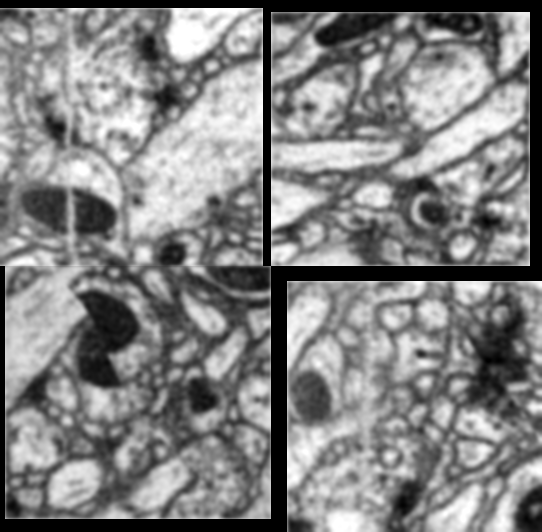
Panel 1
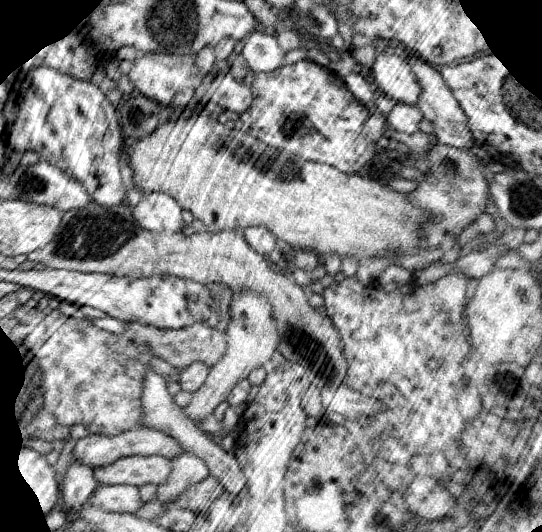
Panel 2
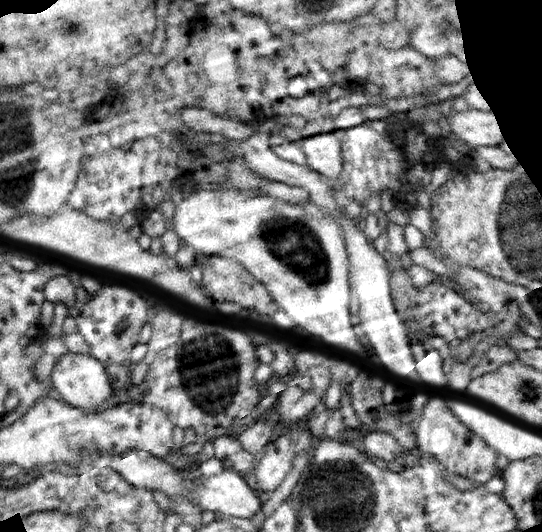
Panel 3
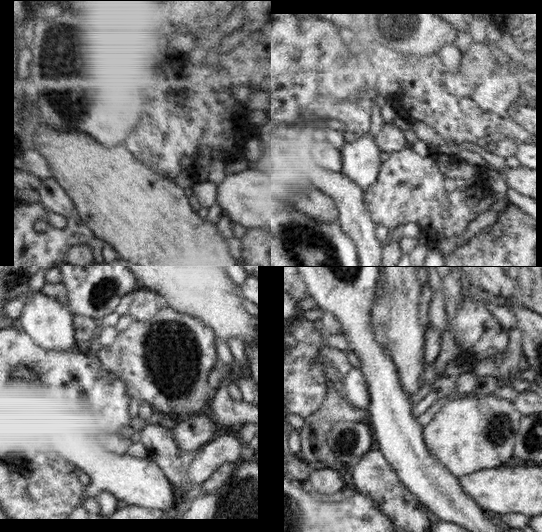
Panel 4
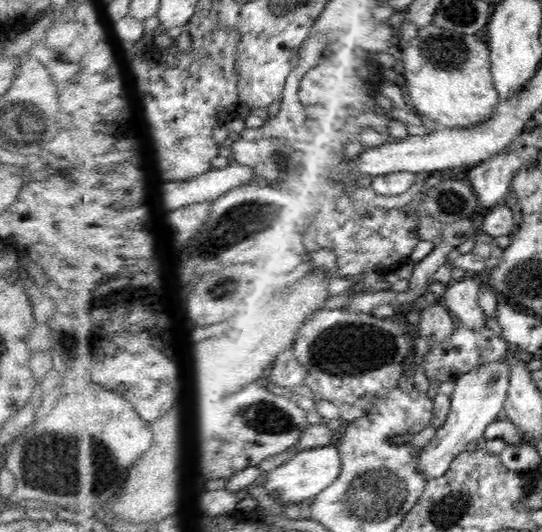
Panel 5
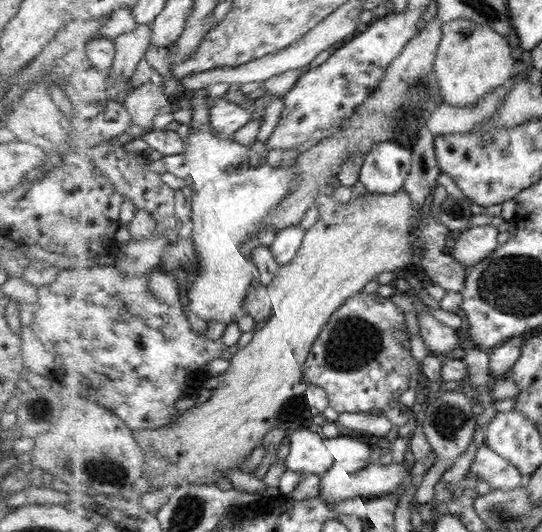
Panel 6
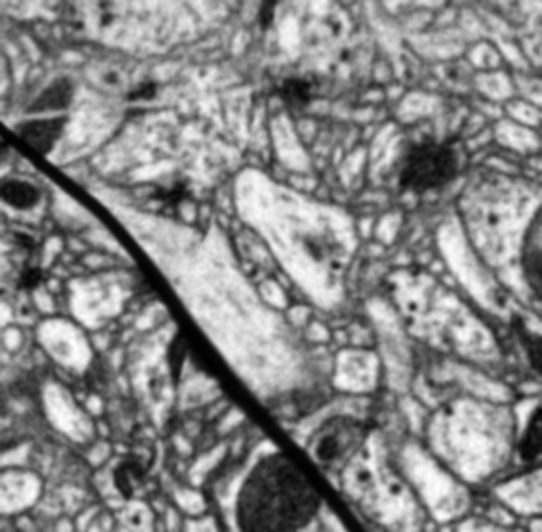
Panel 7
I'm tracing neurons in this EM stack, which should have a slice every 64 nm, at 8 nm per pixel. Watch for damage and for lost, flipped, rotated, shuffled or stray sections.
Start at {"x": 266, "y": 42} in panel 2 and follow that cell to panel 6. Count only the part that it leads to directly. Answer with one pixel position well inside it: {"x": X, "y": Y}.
{"x": 441, "y": 339}

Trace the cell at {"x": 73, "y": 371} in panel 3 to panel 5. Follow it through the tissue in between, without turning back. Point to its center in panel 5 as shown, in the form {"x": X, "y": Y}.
{"x": 314, "y": 471}

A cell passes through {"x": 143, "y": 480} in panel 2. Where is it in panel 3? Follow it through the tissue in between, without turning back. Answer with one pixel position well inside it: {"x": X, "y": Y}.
{"x": 480, "y": 130}

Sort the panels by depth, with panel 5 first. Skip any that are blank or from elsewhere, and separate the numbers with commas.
5, 4, 3, 1, 7, 6, 2

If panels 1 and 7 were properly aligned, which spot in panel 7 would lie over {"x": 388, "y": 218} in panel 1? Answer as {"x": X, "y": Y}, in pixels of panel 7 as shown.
{"x": 322, "y": 395}

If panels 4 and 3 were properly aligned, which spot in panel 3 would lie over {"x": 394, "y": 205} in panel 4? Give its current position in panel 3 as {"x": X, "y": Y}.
{"x": 364, "y": 187}

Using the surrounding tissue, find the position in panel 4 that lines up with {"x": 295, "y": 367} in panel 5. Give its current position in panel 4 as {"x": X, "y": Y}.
{"x": 155, "y": 310}

